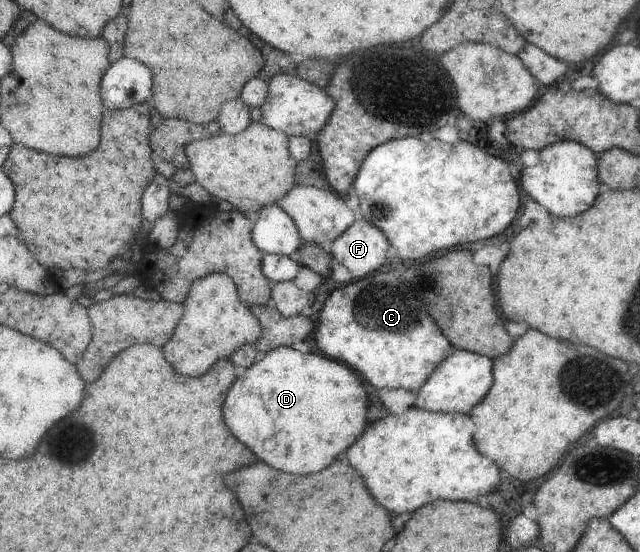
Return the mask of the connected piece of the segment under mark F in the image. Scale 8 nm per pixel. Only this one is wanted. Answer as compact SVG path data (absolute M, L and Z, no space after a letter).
M356 219L334 242L332 253L354 278L366 276L382 268L388 250L387 235L369 223Z

